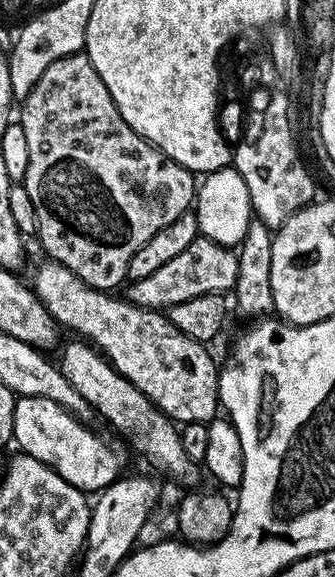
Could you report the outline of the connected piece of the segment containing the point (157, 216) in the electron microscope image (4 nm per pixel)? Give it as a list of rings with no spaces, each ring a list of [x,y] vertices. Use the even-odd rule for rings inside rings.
[[[85,53],[53,61],[53,65],[49,65],[49,69],[41,73],[41,81],[33,85],[33,93],[29,93],[29,97],[22,100],[21,107],[23,112],[20,115],[18,112],[17,122],[24,127],[29,151],[28,168],[25,170],[21,186],[29,193],[29,201],[33,201],[33,213],[37,217],[37,240],[39,239],[40,245],[47,250],[46,258],[65,265],[81,282],[89,284],[96,291],[114,292],[115,286],[127,279],[127,266],[129,261],[133,261],[133,253],[137,253],[137,249],[141,249],[141,245],[145,245],[149,237],[165,229],[165,225],[173,225],[177,217],[192,210],[197,190],[196,176],[181,165],[177,165],[177,161],[173,161],[165,153],[158,151],[150,141],[142,139],[125,121],[125,117],[121,117],[113,97],[109,97],[109,89],[105,89],[105,81],[101,81],[97,69],[93,69],[93,61],[89,61]]]

